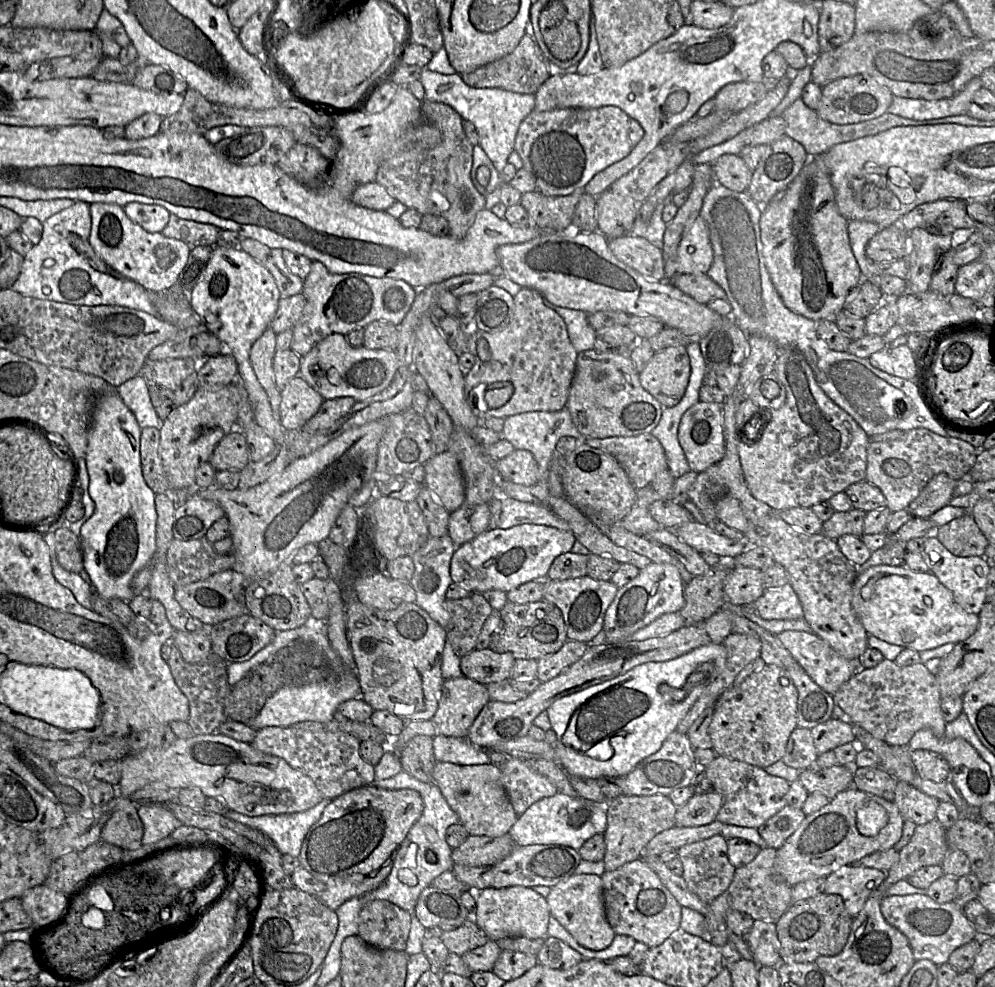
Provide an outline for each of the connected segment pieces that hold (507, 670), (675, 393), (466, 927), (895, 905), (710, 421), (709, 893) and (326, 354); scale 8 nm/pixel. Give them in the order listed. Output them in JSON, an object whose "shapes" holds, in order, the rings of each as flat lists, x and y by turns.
{"shapes":[[[489,647,474,649,460,659,462,674,478,683,488,685,511,679,515,658,510,652,497,653]],[[677,345,655,352,639,372,639,380,642,387,666,408,681,401,690,375,691,364,686,345]],[[473,918,466,920,455,929,437,933,450,953,457,955,463,955,470,950,481,947,489,940]],[[910,894,885,896,880,905,886,921,907,937,915,961,930,960,936,965,947,963,955,949,978,937,962,909,953,901,941,904,928,895]],[[699,401,689,408,681,418,678,440,690,469,695,472,700,473,722,460,726,451,722,405]],[[722,834,682,846,678,849,677,858,682,862,681,876,688,889,706,904,727,891,734,879,736,868,729,860,728,840]],[[333,333,320,341,301,360,300,376,324,400,352,397,356,402,367,400,386,389,398,369,394,350,367,349,351,345,346,335]]]}

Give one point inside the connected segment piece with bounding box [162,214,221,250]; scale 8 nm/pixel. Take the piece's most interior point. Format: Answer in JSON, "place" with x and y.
{"place":[194,234]}

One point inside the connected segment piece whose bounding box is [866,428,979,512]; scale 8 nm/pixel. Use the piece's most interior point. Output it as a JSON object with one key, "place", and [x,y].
{"place":[901,468]}

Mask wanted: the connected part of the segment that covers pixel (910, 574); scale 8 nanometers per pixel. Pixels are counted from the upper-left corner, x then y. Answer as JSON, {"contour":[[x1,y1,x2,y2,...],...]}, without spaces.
{"contour":[[905,564,877,565,858,573,852,607,869,635,918,652,963,642,979,625,979,616,964,610,935,575,915,572]]}

